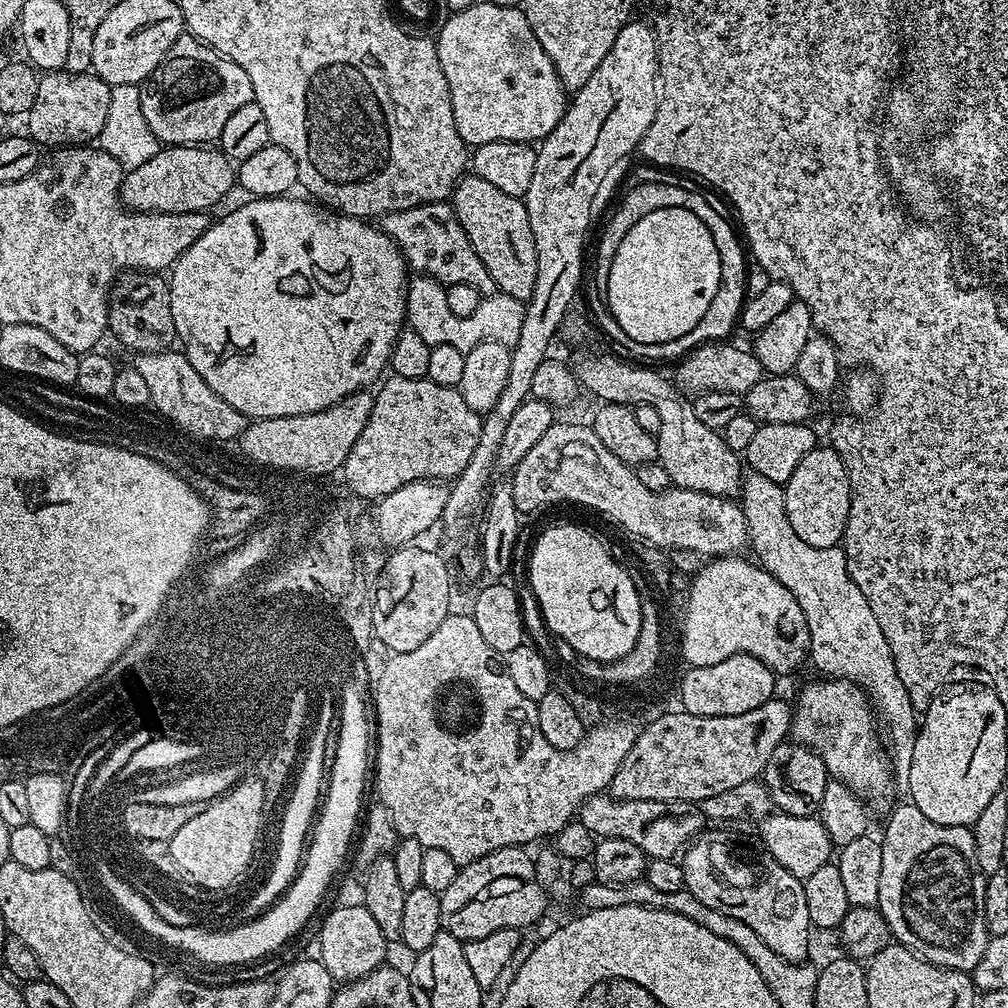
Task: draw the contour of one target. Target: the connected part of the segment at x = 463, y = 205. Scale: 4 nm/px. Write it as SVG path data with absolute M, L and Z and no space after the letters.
M465 174L452 191L450 203L462 230L466 230L466 238L470 238L470 246L474 246L475 254L494 279L497 291L525 302L529 300L538 274L538 260L523 199L505 194L482 178Z

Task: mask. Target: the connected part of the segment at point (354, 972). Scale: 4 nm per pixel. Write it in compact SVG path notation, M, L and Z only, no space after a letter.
M360 902L344 904L324 916L324 924L318 937L318 948L319 944L318 958L324 963L326 970L330 970L333 981L336 982L357 980L370 974L385 963L384 955L390 948L390 941L383 936L381 927L374 922L373 915Z

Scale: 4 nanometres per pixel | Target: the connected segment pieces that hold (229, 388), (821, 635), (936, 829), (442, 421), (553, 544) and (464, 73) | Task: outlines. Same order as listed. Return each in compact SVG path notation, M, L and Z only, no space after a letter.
M291 195L252 198L247 201L249 204L234 209L217 224L216 221L209 223L208 229L181 254L171 269L168 280L170 314L174 314L176 340L184 357L198 374L202 374L202 382L206 382L206 386L210 386L210 390L214 390L214 394L218 394L222 402L230 402L234 410L253 421L314 414L318 410L326 410L342 402L350 394L375 385L377 381L372 376L372 354L368 352L368 356L364 356L366 350L380 348L380 338L392 336L397 340L406 324L400 304L406 304L410 272L399 246L386 233L380 231L375 223L367 219L337 215L333 209L321 206L308 198L292 199Z
M749 471L743 477L738 497L744 510L750 549L760 567L786 586L798 600L806 623L810 630L810 646L808 655L810 664L817 668L817 673L837 680L851 680L860 685L868 693L872 706L881 725L888 727L882 736L882 747L888 761L892 763L892 786L895 795L900 798L908 796L910 790L910 762L914 762L914 742L918 731L918 713L910 702L910 694L906 686L902 686L902 678L898 678L898 670L894 666L894 654L890 654L890 642L886 642L886 634L882 634L882 626L878 626L878 618L874 618L874 610L870 610L870 602L862 595L862 590L854 586L854 578L848 573L848 563L844 557L843 547L819 548L802 542L798 534L794 534L794 526L790 526L790 518L786 518L786 498L784 486L778 482L770 482L770 478L762 478L762 474Z
M911 802L900 805L888 816L888 825L880 840L882 846L882 875L878 877L878 902L882 918L888 923L888 931L895 943L903 944L917 956L949 968L971 974L978 966L990 939L987 928L987 902L984 897L985 874L978 866L978 854L974 851L971 827L942 826L930 822L922 810Z
M389 375L375 389L370 418L362 434L358 434L354 450L350 450L346 458L342 477L348 483L353 497L372 499L375 502L410 482L451 481L460 476L462 470L466 470L466 462L470 462L470 454L474 454L474 446L478 446L481 419L481 413L475 412L466 402L466 398L462 398L459 387L438 386L438 382L427 378L419 380Z
M556 524L535 537L527 559L528 582L537 596L538 606L544 616L545 624L556 640L565 640L574 646L577 657L585 656L610 664L622 660L634 650L642 626L640 602L642 592L636 589L632 576L623 568L617 557L608 560L604 548L596 544L600 538L595 531L587 532L576 524Z
M478 2L466 10L451 13L439 28L440 33L434 36L438 62L442 62L442 74L446 74L446 82L450 86L454 126L458 126L458 134L465 145L503 140L532 144L543 140L554 126L558 126L570 100L564 83L554 70L554 62L550 62L546 50L542 50L542 42L538 42L526 14L519 7Z

